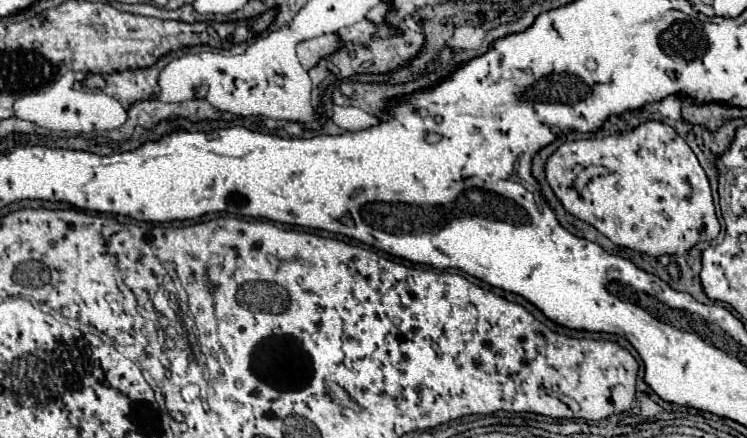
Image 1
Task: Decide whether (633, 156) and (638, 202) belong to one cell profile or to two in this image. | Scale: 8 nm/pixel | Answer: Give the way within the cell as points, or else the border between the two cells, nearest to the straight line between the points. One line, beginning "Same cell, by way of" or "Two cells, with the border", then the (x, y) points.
Same cell, by way of (638, 165), (640, 183)

